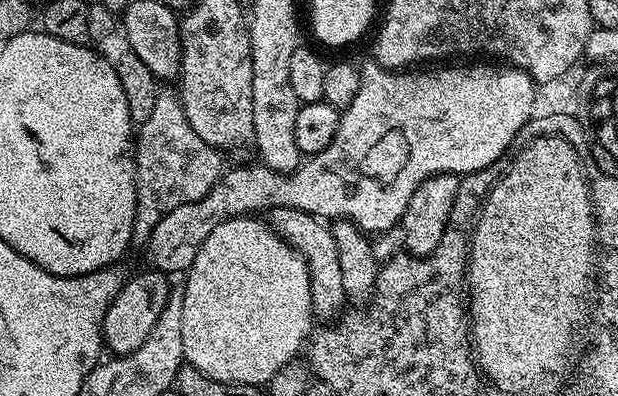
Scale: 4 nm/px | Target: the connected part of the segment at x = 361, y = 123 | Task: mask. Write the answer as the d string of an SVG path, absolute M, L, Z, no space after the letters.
M369 62L361 68L361 85L359 86L359 94L355 94L351 106L347 106L341 112L341 121L339 122L339 130L335 130L335 138L331 138L331 142L321 152L316 152L314 156L302 159L301 164L293 172L276 172L271 170L267 165L254 162L254 164L245 164L242 168L233 168L224 173L221 179L217 181L216 186L211 189L202 200L195 202L187 202L183 206L179 206L175 210L171 210L171 214L167 214L167 218L163 218L163 222L159 222L159 226L155 226L155 230L144 241L146 265L152 266L156 271L166 274L174 274L173 272L188 273L189 267L195 262L195 254L199 254L199 246L203 246L203 242L207 242L211 230L215 230L215 226L219 226L223 222L233 220L236 216L247 216L250 214L259 214L268 211L270 208L294 208L295 210L303 210L312 216L320 216L326 221L349 220L356 228L361 229L366 234L380 234L391 230L393 227L400 225L401 215L407 210L407 202L411 202L411 194L415 194L415 190L424 180L432 176L442 176L445 172L454 174L462 174L461 172L481 172L484 168L489 168L509 147L514 147L517 135L522 126L527 123L534 115L533 103L537 100L538 85L523 70L512 66L506 66L501 62L465 62L462 68L445 68L449 66L437 66L434 72L421 72L425 70L390 70L382 68L376 62Z

